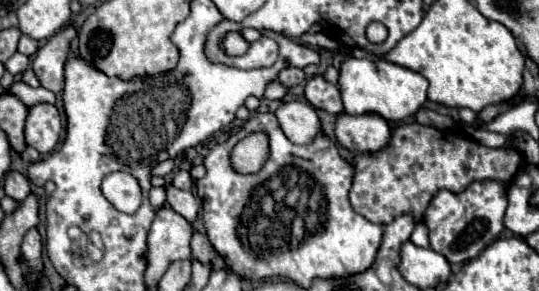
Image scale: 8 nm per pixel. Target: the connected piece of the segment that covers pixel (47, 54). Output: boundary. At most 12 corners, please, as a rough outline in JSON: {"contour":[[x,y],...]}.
{"contour":[[68,27],[42,45],[32,69],[40,85],[62,91],[64,63],[76,27]]}

